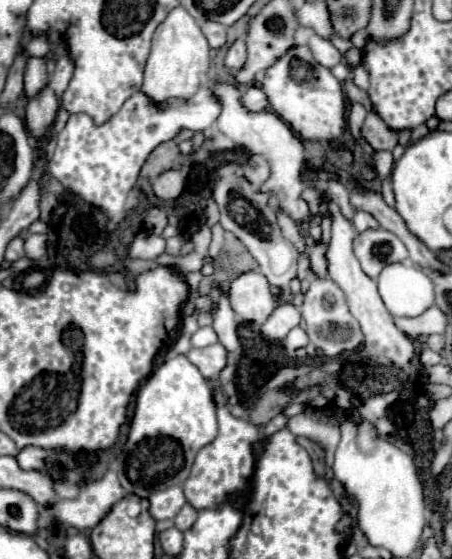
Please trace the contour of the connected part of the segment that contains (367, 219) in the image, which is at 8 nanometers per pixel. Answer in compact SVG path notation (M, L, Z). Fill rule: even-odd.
M357 211L355 217L353 217L353 227L355 227L359 233L363 233L365 229L377 229L379 223L377 223L377 219L375 219L371 213Z

